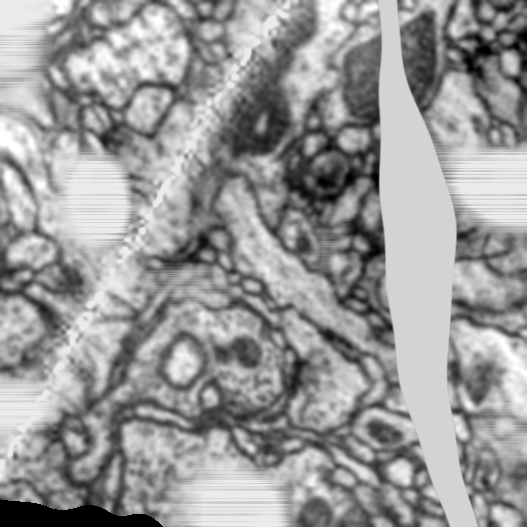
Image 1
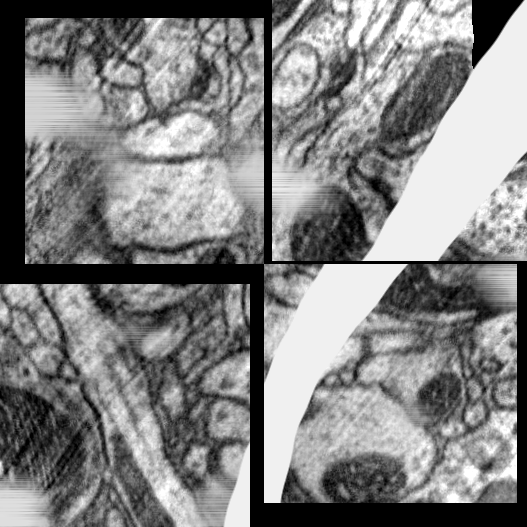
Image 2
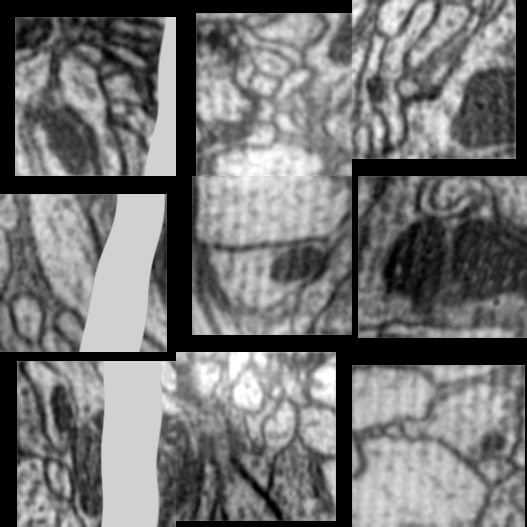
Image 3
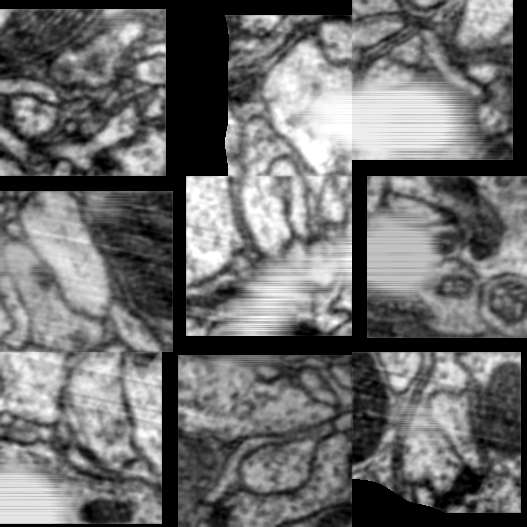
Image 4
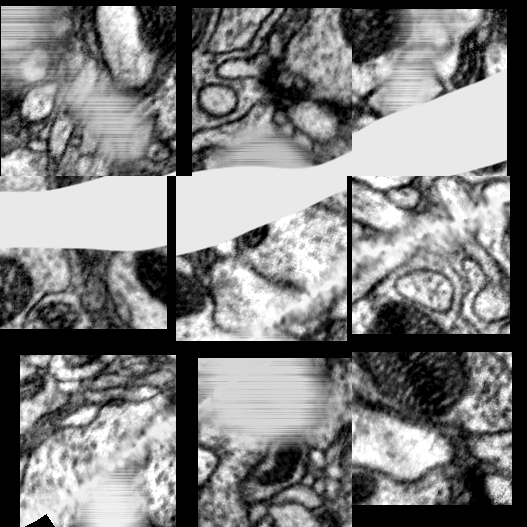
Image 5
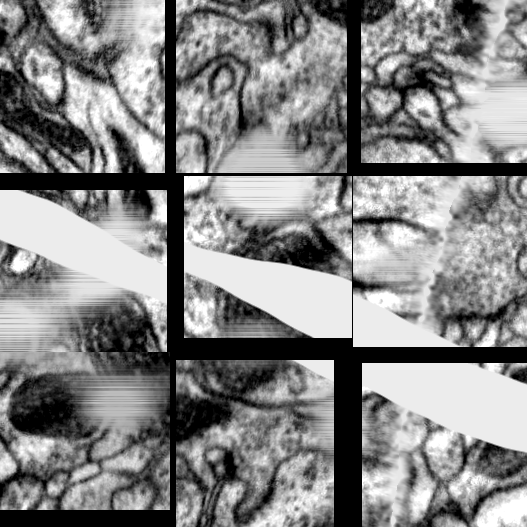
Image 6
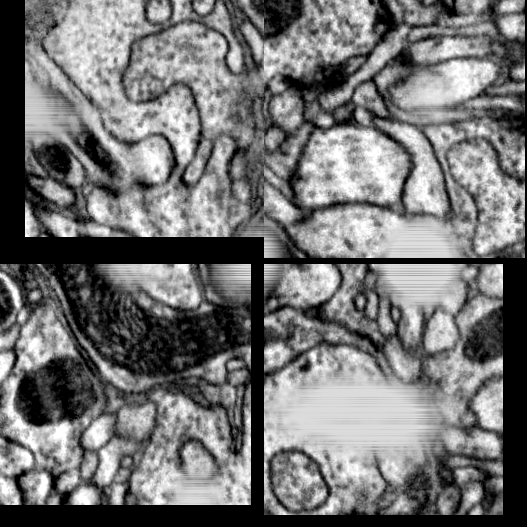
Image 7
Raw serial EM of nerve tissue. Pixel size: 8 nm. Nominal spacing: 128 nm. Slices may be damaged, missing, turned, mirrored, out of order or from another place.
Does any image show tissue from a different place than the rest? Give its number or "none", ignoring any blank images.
1

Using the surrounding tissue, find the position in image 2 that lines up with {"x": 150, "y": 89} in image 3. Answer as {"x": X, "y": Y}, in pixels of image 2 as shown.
{"x": 134, "y": 55}

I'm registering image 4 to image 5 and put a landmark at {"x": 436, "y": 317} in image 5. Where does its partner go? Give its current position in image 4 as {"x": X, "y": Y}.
{"x": 385, "y": 384}

